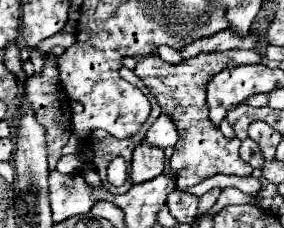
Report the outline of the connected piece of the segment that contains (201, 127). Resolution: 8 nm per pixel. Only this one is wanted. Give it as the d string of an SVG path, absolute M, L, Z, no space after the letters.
M222 51L222 53L200 53L192 59L184 59L180 65L168 65L158 55L140 57L136 63L134 73L144 81L150 93L158 99L162 113L172 117L178 129L178 143L174 145L174 155L170 159L170 169L176 179L176 187L186 191L192 185L216 175L250 175L252 167L244 163L238 155L240 139L226 139L220 129L212 125L208 119L208 105L206 105L206 87L216 73L226 67L236 65L252 65L260 63L262 55L258 51Z

